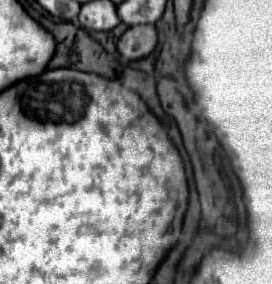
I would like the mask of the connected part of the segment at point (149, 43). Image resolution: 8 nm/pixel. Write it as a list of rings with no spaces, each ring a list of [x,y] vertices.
[[[135,25],[129,27],[117,43],[117,51],[123,59],[135,61],[147,57],[157,45],[157,31],[153,25]]]

